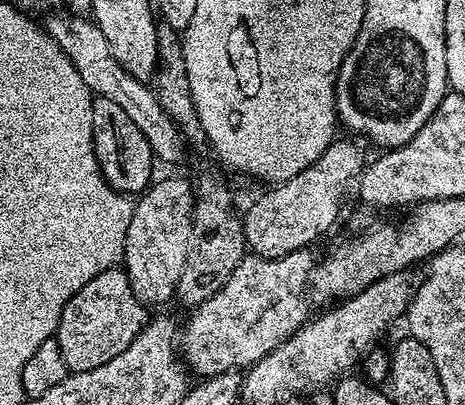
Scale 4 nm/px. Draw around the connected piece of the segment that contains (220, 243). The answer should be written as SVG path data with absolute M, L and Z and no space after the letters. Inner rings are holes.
M206 170L193 183L196 201L194 203L194 227L190 233L188 260L184 260L184 272L180 272L180 284L176 295L186 308L199 306L208 296L216 296L220 288L236 272L236 264L247 257L246 237L242 232L242 218L233 210L234 198L226 182L214 170Z

